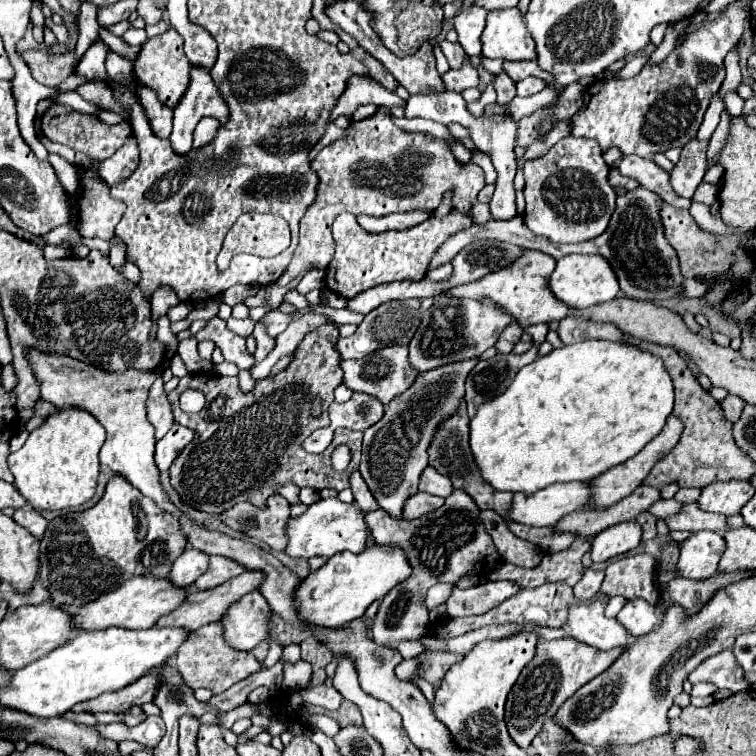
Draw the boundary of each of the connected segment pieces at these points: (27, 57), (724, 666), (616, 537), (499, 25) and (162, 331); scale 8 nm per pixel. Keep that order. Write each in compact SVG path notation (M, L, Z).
M25 50L21 58L29 66L33 78L45 86L55 86L59 78L67 78L79 62L75 52L49 54L47 50Z
M723 650L707 660L703 660L691 674L689 682L713 682L717 688L727 688L731 692L743 692L749 688L749 682L745 680L743 668L735 660L735 654L731 650Z
M625 522L615 524L613 528L607 528L593 540L591 544L591 560L595 564L607 562L615 556L621 556L633 548L637 548L641 542L641 526L637 522Z
M517 8L493 10L487 14L487 24L481 34L483 50L487 58L503 60L535 60L535 42L527 32Z
M163 316L158 321L156 338L165 344L166 358L171 359L176 354L178 341L170 329L170 321L167 316Z

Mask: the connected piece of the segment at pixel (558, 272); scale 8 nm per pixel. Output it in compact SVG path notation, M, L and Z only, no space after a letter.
M569 254L569 256L557 260L557 266L555 266L553 274L549 276L547 284L549 284L551 294L559 302L563 302L567 308L577 308L577 310L609 302L619 292L619 284L617 284L615 272L613 272L613 268L609 268L609 262L605 258L601 258L601 256Z

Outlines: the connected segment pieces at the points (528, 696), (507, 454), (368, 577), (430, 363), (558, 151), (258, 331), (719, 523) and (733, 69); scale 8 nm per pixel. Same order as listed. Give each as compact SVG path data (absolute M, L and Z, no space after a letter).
M569 638L551 640L551 642L539 640L535 658L527 664L527 668L521 672L519 680L511 688L505 706L505 724L515 744L519 748L529 748L533 738L539 734L543 722L551 718L557 712L557 708L569 696L573 696L581 686L585 686L595 676L603 674L625 648L627 646L609 652L597 652L597 648L589 648L587 644Z
M585 340L581 344L571 344L571 346L563 346L559 350L549 352L547 356L537 358L533 364L521 368L521 372L517 372L515 380L511 382L511 386L501 394L495 396L487 402L483 402L475 414L475 418L471 420L471 434L469 434L469 446L473 452L473 460L479 468L481 478L493 486L495 490L501 492L523 492L523 494L533 494L549 484L557 484L557 482L587 482L593 480L595 476L607 472L609 468L623 464L625 460L633 458L649 440L653 440L653 436L657 436L657 432L661 432L667 416L673 410L673 382L663 366L663 360L653 356L651 352L643 352L639 348L633 348L629 344L621 344L621 342L607 342L607 340Z
M379 546L363 550L361 554L341 552L327 560L325 566L311 572L295 588L295 608L303 624L341 628L347 622L361 618L373 600L383 598L395 584L409 576L409 562L399 548Z
M437 296L433 306L423 312L421 324L409 342L409 362L419 372L427 372L445 364L477 358L481 352L491 348L499 334L513 322L505 310L485 306L477 300L461 300L449 296Z
M565 136L561 138L543 158L537 160L527 160L525 166L525 224L531 228L533 234L545 236L551 242L557 244L571 244L571 242L585 242L609 226L609 218L615 208L615 190L609 184L609 166L603 160L603 152L597 144L597 140L589 138L575 138L575 136Z
M257 322L255 324L255 332L253 336L257 338L257 350L255 350L255 362L261 362L273 348L275 348L275 338L269 338L263 324Z
M685 504L677 514L663 518L669 530L689 530L689 532L701 532L701 530L725 530L727 518L717 516L713 512L701 512L697 504Z
M737 46L725 56L725 70L727 70L727 78L721 86L721 96L725 96L725 92L729 90L737 90L739 82L741 82L741 66L739 66L739 50Z

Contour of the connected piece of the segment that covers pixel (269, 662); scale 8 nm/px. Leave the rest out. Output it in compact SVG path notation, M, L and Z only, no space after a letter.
M271 644L269 646L269 652L267 652L267 656L265 656L265 660L261 662L261 668L271 668L277 660L279 660L279 654L283 652L283 648L279 646L279 644Z

